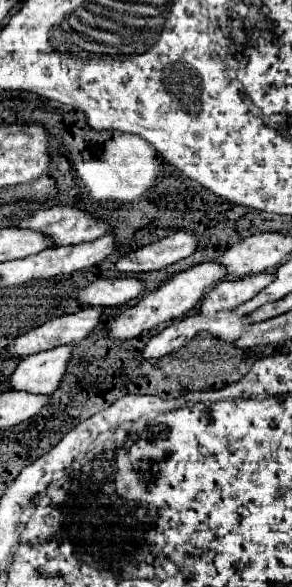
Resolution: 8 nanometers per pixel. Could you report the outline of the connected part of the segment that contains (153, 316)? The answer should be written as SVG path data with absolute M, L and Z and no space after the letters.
M217 259L203 261L203 263L197 263L197 265L189 267L189 269L185 269L185 271L175 273L173 277L165 279L155 291L149 291L135 307L125 309L117 317L117 321L111 325L111 337L119 339L119 341L127 341L127 339L139 337L143 331L155 329L161 323L177 321L181 317L185 317L201 301L201 297L211 287L215 287L221 279L225 279L225 269L221 269L221 265L217 265Z

